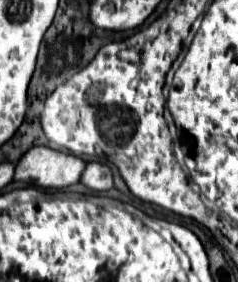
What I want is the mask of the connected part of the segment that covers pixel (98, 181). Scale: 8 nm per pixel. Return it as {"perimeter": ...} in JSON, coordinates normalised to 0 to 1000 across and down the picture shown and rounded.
{"perimeter":[[[382,574],[382,582],[366,582],[366,596],[340,624],[340,652],[357,652],[382,674],[408,674],[408,681],[466,674],[475,667],[475,610],[450,582]]]}

